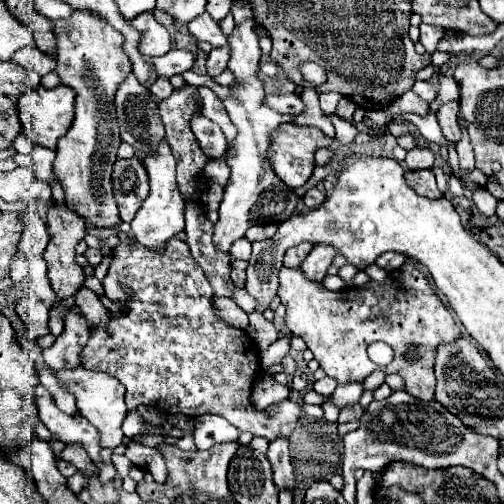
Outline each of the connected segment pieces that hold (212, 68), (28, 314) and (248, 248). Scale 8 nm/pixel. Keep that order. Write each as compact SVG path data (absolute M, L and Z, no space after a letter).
M212 49L212 51L210 51L208 61L206 61L206 71L208 71L208 75L210 75L212 79L218 77L218 75L226 69L228 57L230 57L230 49Z
M34 293L20 299L20 303L16 305L16 313L26 323L32 337L42 337L50 333L50 327L48 327L50 309Z
M238 239L230 247L230 257L232 259L248 259L252 253L252 245L246 239Z

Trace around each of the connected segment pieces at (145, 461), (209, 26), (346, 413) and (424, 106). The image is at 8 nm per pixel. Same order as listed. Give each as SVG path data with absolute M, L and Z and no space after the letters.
M132 441L124 453L132 465L140 467L140 469L148 469L148 473L152 473L154 481L158 483L164 483L168 479L168 469L166 469L166 459L164 455L156 449L156 447L146 447L146 445L140 445L136 441Z
M202 13L194 21L190 21L188 29L198 41L208 41L212 47L228 47L228 37L208 13Z
M348 405L348 407L344 407L342 411L340 411L340 417L338 417L338 421L340 423L344 423L344 421L358 421L360 417L362 417L362 407L360 405Z
M414 91L404 93L402 97L398 97L396 101L392 101L392 105L386 109L388 113L396 115L396 113L416 113L416 115L426 115L428 113L428 103L424 99L420 99Z

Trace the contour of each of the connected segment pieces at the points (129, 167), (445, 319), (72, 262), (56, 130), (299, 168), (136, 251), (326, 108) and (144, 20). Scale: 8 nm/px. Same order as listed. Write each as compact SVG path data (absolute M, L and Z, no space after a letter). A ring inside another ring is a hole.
M136 157L118 159L114 163L112 187L120 209L120 219L130 223L142 201L148 197L148 175Z
M404 263L388 275L384 285L370 281L364 287L348 287L342 291L324 289L322 283L306 279L302 269L282 267L278 279L278 297L286 307L286 325L294 335L306 341L326 375L334 377L338 383L350 383L362 381L374 369L380 369L384 373L400 375L412 397L422 401L434 399L436 345L454 341L460 335L460 329L434 289L430 289L420 269L412 263ZM374 341L384 341L394 349L394 359L390 365L376 367L368 359L366 347ZM412 345L418 347L420 359L408 363L404 355Z
M56 207L54 211L48 211L48 235L50 235L50 243L48 243L46 251L44 251L44 259L48 263L48 279L50 279L52 291L56 293L56 303L52 307L64 305L70 297L76 295L76 291L84 283L84 267L80 267L76 263L76 249L74 249L84 239L84 233L86 233L86 223L76 213L66 211L62 207Z
M58 85L56 89L32 89L18 97L18 109L22 117L22 129L26 137L32 141L32 145L42 145L46 149L56 149L58 139L70 129L74 121L74 93L72 89Z
M284 123L276 137L272 137L270 161L276 175L292 189L302 187L314 169L314 153L320 147L328 147L330 137L326 137L316 127L298 127L294 123Z
M172 237L164 245L164 251L146 249L134 239L130 243L120 241L120 245L114 247L114 259L102 281L102 287L106 297L122 305L124 311L110 313L106 325L90 329L90 339L82 349L82 367L116 377L126 387L128 409L136 409L138 405L146 403L146 407L152 407L164 415L222 415L240 431L262 435L268 441L274 441L278 437L290 437L296 419L302 411L292 401L282 401L272 415L254 407L250 399L250 389L260 373L256 345L252 343L246 331L230 327L220 317L216 317L212 307L214 291L184 241ZM126 287L132 289L130 297L126 295Z
M337 92L322 93L319 95L320 108L324 113L333 114L342 95Z
M140 13L140 17L134 17L130 21L130 25L142 33L140 53L144 53L146 57L160 57L170 51L172 47L170 31L164 25L160 25L152 13Z

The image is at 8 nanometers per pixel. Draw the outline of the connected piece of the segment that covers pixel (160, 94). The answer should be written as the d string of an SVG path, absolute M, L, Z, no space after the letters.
M158 77L154 83L152 83L152 95L156 97L156 99L166 99L170 93L174 91L174 87L172 87L172 83L170 83L170 77Z

